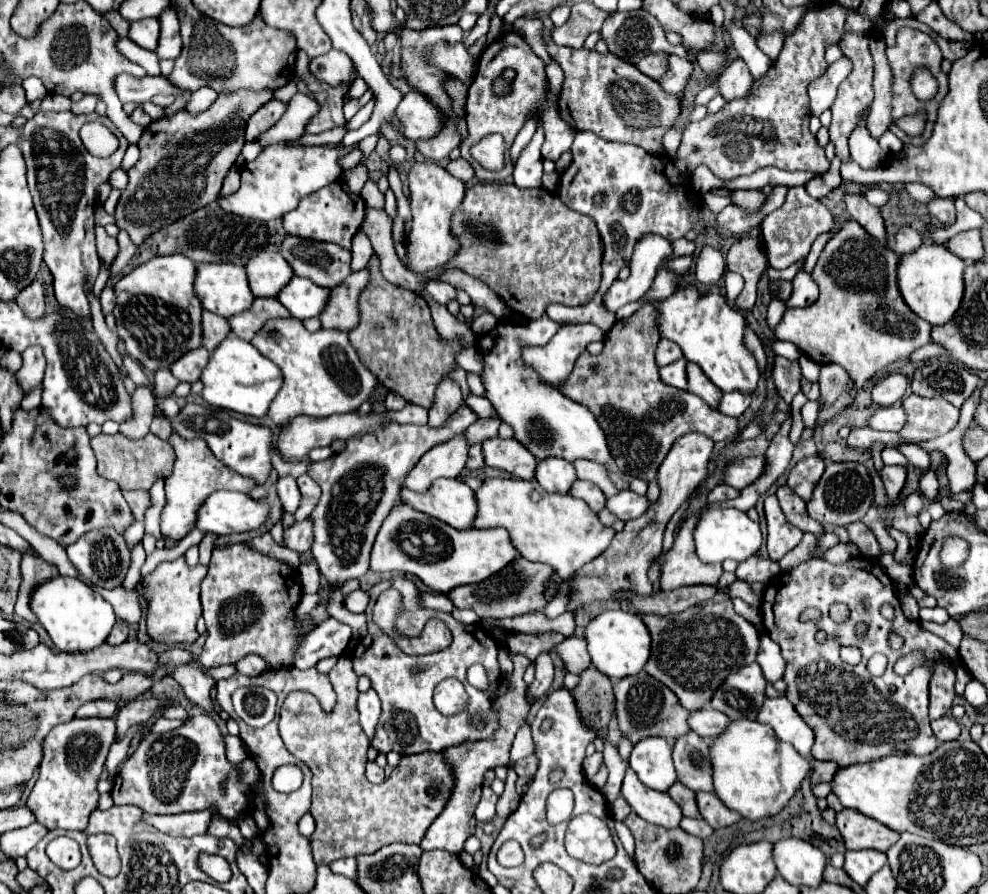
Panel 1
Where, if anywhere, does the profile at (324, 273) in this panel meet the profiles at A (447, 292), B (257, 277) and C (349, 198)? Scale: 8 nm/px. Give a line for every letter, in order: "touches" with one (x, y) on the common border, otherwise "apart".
A: apart
B: touches (288, 263)
C: touches (318, 240)

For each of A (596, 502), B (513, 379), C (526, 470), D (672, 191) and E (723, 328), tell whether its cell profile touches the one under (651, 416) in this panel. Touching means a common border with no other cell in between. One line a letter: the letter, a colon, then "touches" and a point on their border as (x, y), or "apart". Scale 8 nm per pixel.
A: apart
B: touches (589, 409)
C: apart
D: touches (611, 326)
E: touches (656, 320)

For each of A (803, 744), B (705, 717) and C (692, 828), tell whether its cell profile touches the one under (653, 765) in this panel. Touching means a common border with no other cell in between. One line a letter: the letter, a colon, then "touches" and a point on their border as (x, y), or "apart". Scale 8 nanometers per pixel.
A: apart
B: apart
C: apart

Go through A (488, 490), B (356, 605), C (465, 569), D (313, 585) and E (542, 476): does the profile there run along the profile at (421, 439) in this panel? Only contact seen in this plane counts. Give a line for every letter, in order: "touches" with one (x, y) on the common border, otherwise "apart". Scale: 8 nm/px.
A: apart
B: touches (348, 609)
C: touches (375, 538)
D: touches (317, 567)
E: apart

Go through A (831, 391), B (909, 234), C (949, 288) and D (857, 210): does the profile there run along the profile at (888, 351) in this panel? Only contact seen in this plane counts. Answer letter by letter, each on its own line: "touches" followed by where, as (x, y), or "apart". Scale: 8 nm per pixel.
A: touches (849, 377)
B: touches (895, 251)
C: touches (905, 300)
D: touches (868, 233)

